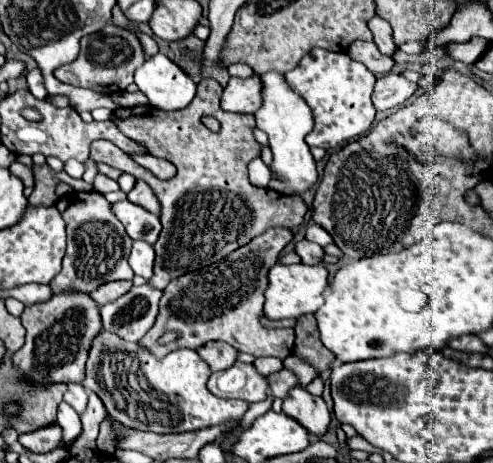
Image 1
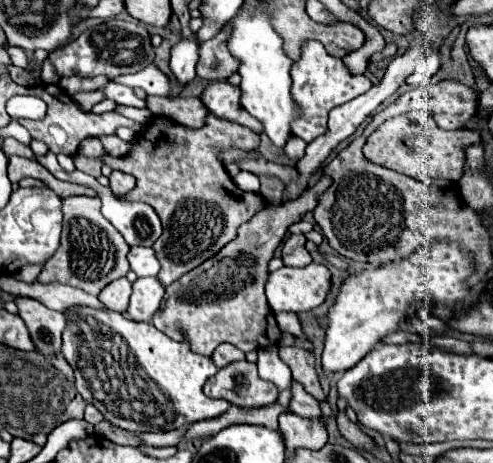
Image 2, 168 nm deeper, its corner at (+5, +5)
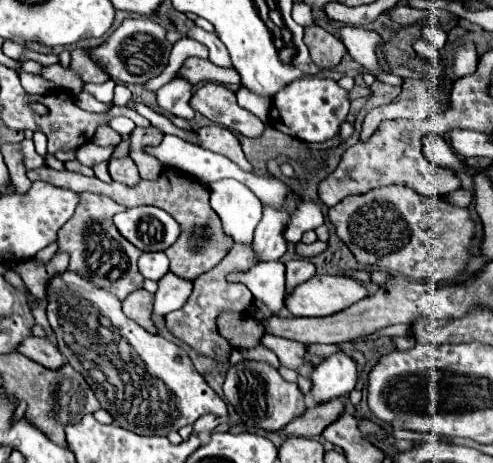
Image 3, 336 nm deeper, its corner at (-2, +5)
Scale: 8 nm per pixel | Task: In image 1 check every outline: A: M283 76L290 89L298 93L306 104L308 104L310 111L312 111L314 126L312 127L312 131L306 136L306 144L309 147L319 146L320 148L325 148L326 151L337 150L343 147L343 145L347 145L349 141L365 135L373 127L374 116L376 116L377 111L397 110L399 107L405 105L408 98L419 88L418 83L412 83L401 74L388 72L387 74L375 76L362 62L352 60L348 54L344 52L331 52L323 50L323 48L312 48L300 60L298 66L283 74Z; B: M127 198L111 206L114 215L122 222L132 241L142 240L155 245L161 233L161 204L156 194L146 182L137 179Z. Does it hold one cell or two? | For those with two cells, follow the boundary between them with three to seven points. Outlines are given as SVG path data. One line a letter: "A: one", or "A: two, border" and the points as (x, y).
A: two, border (377, 76), (371, 93), (371, 102), (377, 110)
B: two, border (127, 200), (141, 205), (158, 217)

